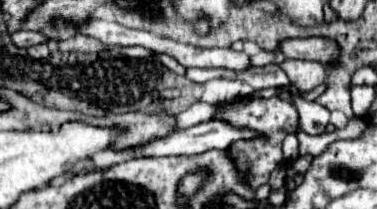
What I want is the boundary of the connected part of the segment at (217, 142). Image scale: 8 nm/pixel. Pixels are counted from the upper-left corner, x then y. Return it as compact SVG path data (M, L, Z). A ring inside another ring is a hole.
M203 122L185 130L175 130L163 138L153 138L139 146L137 158L141 156L193 156L207 150L225 150L239 138L253 138L255 130L235 128L227 122Z

